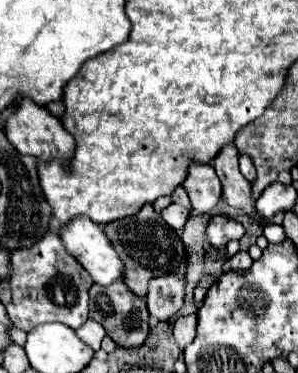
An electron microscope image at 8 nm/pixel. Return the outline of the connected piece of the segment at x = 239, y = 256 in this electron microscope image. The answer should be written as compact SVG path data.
M241 250L229 260L229 266L231 266L231 270L235 270L235 272L245 272L247 268L251 268L251 264L253 264L251 256L249 256L247 252L241 252Z

